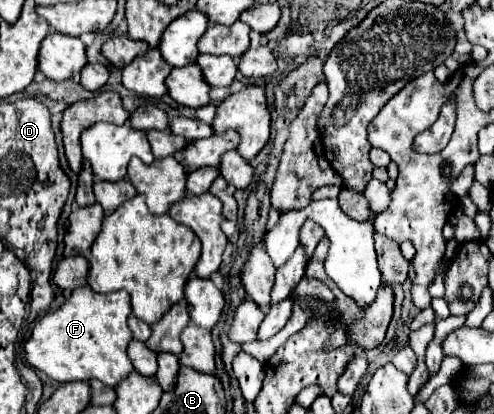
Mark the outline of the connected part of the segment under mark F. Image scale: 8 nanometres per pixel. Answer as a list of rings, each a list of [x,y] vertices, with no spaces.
[[[80,286],[70,292],[70,298],[58,310],[44,314],[36,322],[30,340],[24,344],[26,360],[34,370],[48,374],[56,382],[88,382],[96,378],[106,386],[114,386],[134,370],[126,354],[126,344],[132,338],[126,324],[130,314],[130,294],[126,290],[98,294],[90,286]]]

